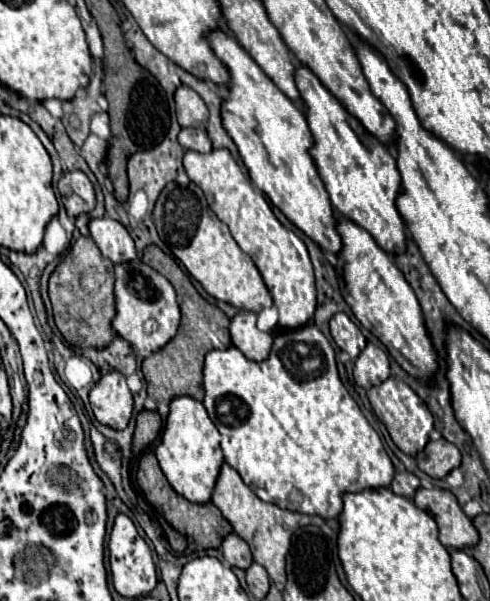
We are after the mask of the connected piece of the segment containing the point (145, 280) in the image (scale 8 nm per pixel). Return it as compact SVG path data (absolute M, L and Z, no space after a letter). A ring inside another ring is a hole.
M141 260L115 266L115 278L117 278L115 280L117 316L113 318L113 330L121 338L125 338L143 356L161 350L171 338L175 338L177 328L179 328L179 320L181 320L179 304L177 304L175 290L171 286L171 282ZM147 318L153 318L153 320L159 322L157 332L153 332L153 334L143 332L143 322Z

